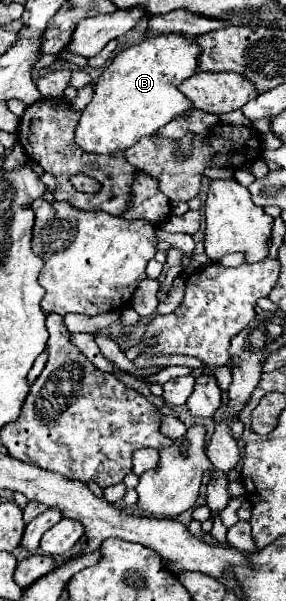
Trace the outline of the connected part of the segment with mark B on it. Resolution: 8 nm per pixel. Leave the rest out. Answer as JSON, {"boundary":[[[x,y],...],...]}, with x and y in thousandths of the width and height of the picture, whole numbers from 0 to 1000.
{"boundary":[[[545,58],[545,62],[503,65],[497,72],[469,78],[420,85],[329,141],[329,161],[294,178],[266,211],[266,228],[259,228],[266,241],[308,255],[441,251],[448,245],[483,238],[497,228],[538,225],[559,211],[573,211],[636,185],[657,185],[671,171],[622,151],[622,141],[685,121],[692,85],[699,85],[692,75],[671,65],[636,58]]]}

